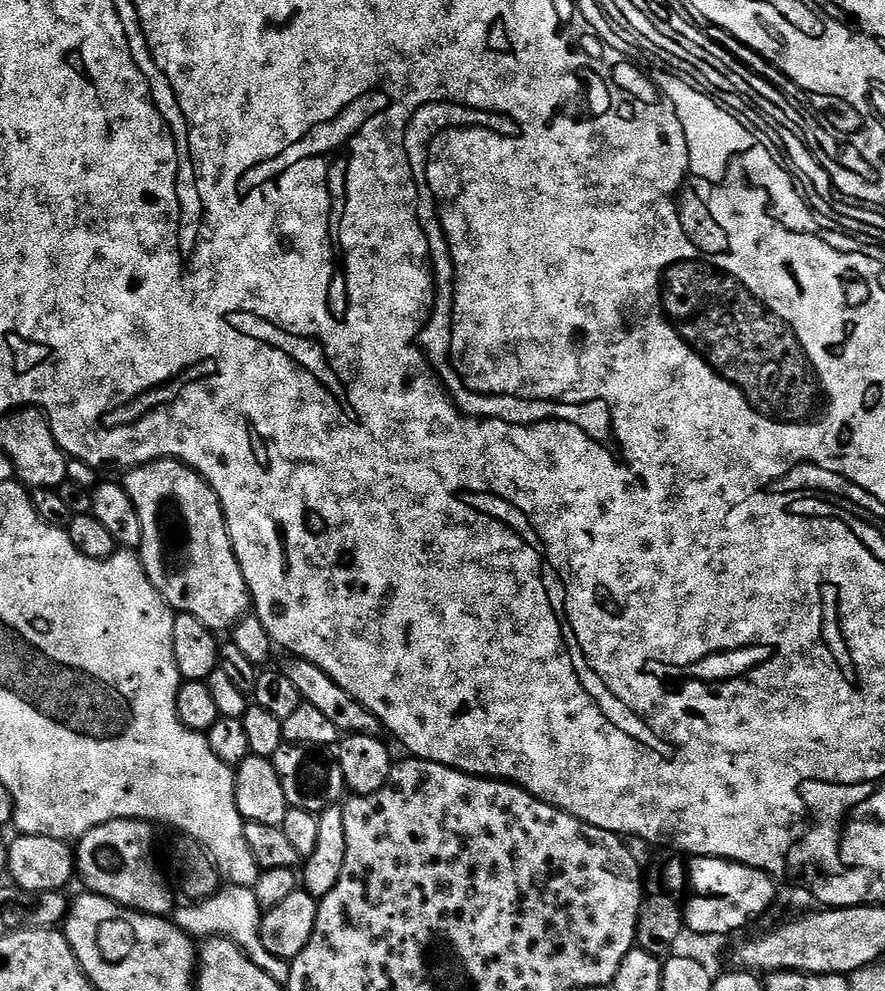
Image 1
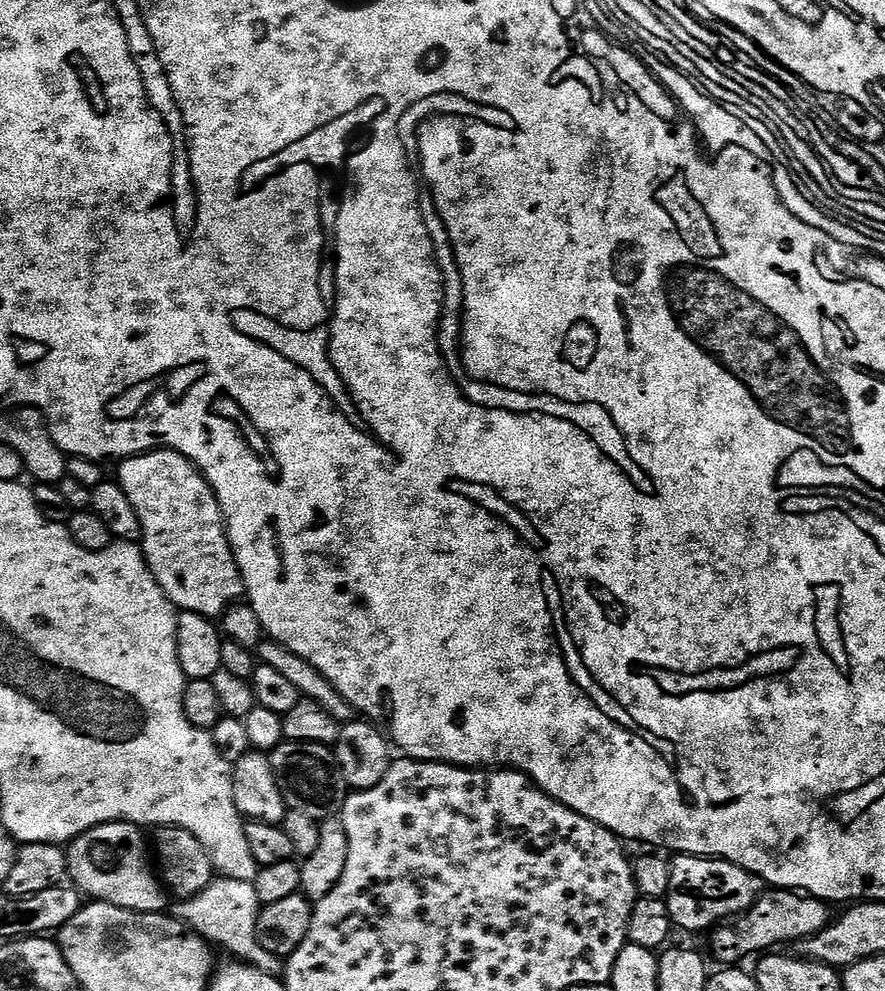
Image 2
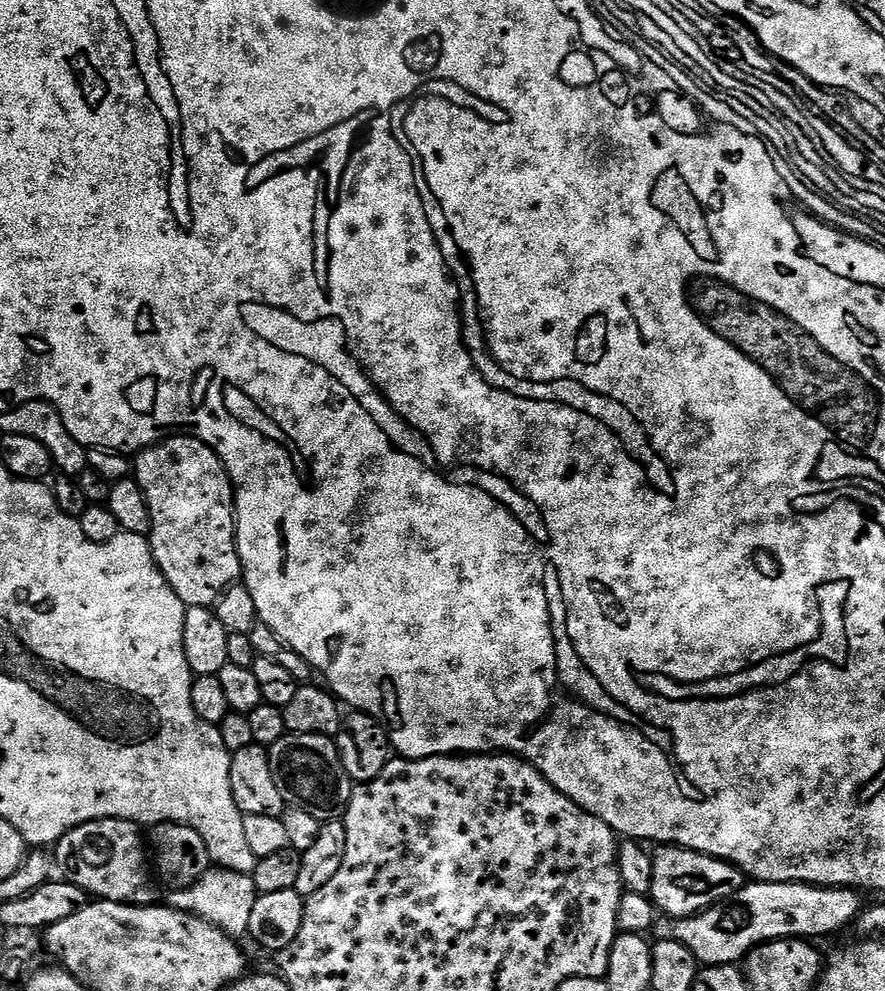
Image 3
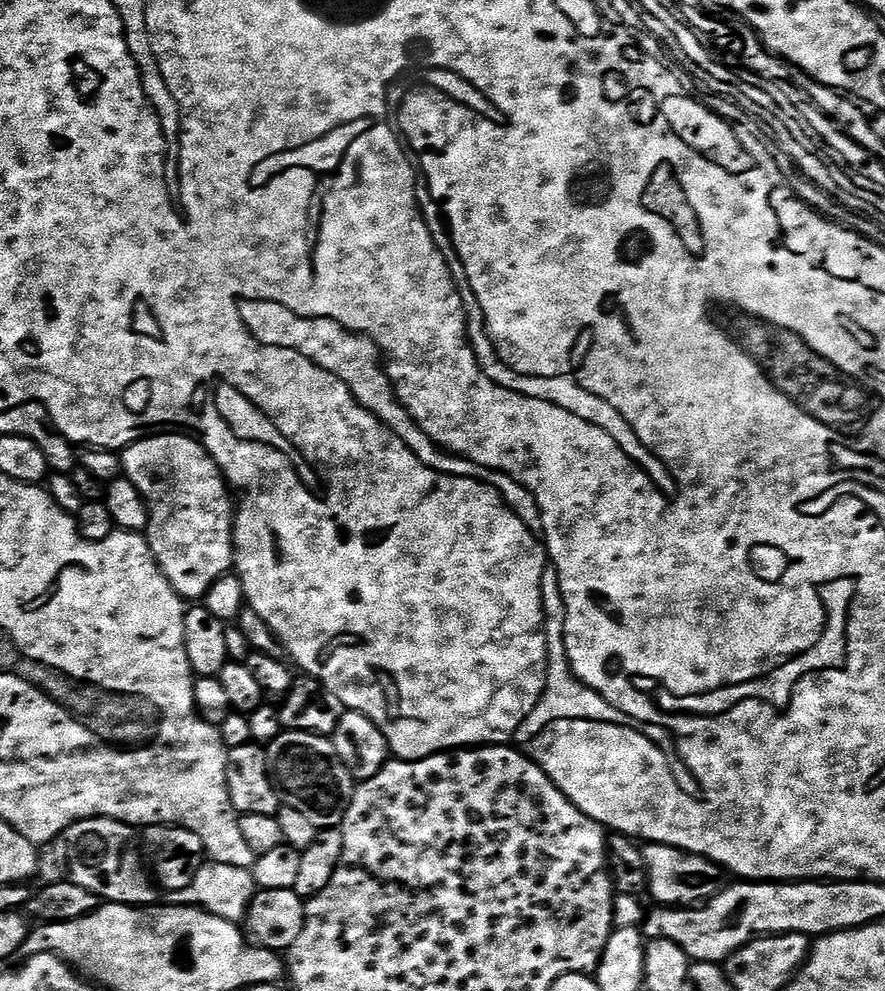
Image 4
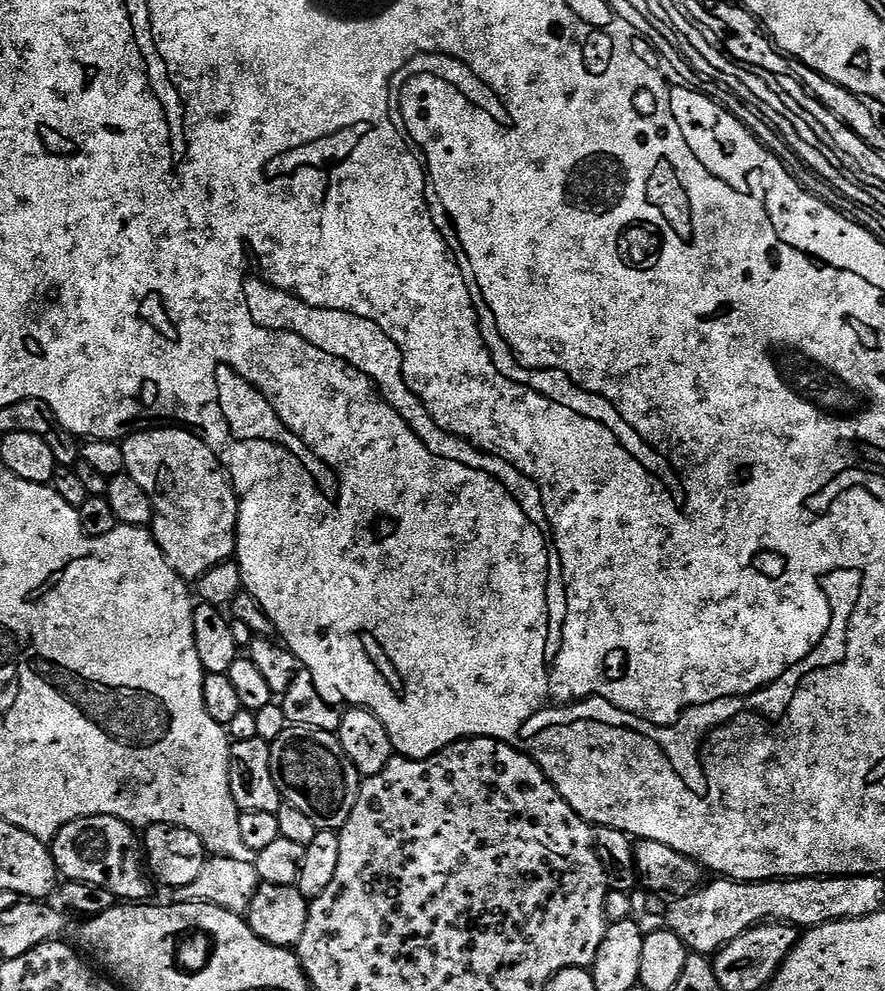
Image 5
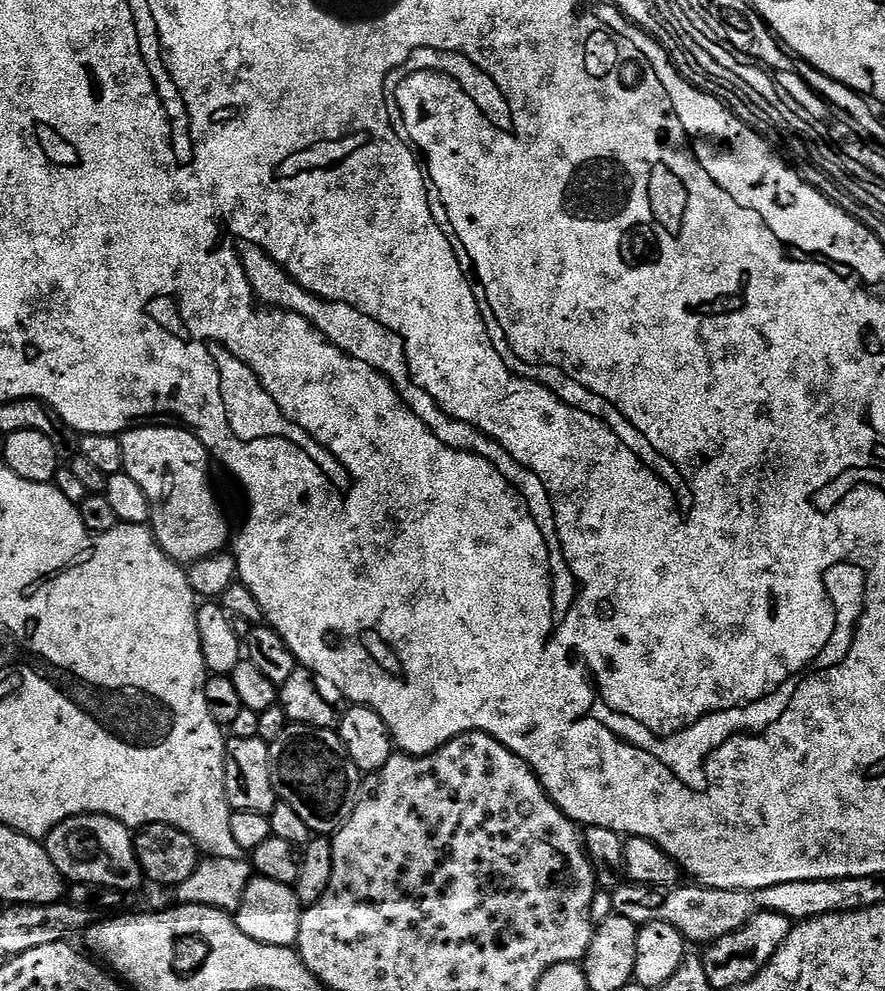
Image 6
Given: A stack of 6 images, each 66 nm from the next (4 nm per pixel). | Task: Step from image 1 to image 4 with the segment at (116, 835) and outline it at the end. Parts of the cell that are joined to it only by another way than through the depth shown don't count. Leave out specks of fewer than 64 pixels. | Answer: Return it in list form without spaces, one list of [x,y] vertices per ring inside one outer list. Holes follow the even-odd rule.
[[[105,816],[80,820],[60,835],[54,848],[60,851],[66,879],[78,886],[86,886],[86,890],[100,897],[101,901],[133,906],[152,906],[157,903],[158,888],[146,871],[146,856],[133,825]]]

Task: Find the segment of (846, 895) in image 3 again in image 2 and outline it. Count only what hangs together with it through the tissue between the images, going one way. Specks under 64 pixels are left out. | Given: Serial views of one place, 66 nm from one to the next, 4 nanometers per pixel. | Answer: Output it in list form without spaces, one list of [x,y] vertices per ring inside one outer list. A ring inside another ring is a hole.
[[[768,890],[761,894],[747,912],[739,912],[731,917],[730,923],[719,925],[712,933],[712,950],[719,963],[730,966],[744,962],[751,952],[764,954],[775,944],[784,944],[787,940],[803,941],[820,931],[830,922],[829,905],[816,896],[801,894],[796,890]]]

